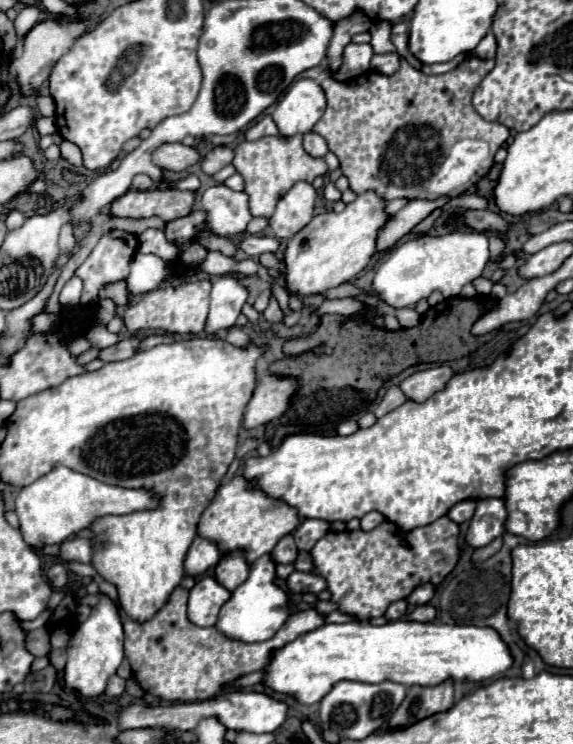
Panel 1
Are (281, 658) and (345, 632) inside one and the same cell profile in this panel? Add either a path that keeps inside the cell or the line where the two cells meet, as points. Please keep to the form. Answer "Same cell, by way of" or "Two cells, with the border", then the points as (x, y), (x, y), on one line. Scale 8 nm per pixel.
Same cell, by way of (289, 668), (324, 653), (333, 632)

